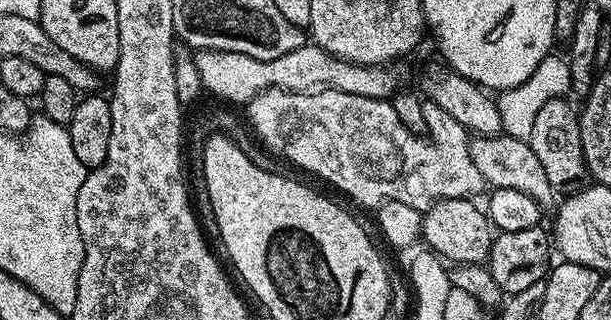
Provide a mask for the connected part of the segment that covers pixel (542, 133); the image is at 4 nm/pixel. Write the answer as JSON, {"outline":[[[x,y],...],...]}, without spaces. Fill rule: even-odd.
{"outline":[[[567,97],[547,100],[534,119],[533,131],[528,142],[534,148],[534,156],[542,163],[546,180],[550,180],[557,195],[577,194],[590,185],[586,160],[582,160],[582,136],[577,107],[568,103]]]}

